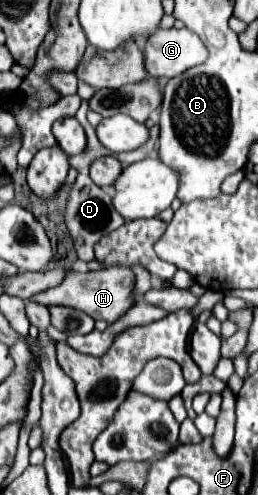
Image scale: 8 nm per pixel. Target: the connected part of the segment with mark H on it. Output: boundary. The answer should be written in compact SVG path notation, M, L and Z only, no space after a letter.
M101 268L97 272L85 272L85 274L67 270L59 286L39 292L37 296L31 296L31 302L43 304L43 306L69 306L69 308L85 312L93 320L113 322L129 306L133 306L133 294L131 294L133 284L135 284L135 274L129 268Z

